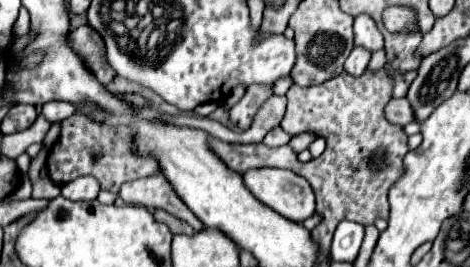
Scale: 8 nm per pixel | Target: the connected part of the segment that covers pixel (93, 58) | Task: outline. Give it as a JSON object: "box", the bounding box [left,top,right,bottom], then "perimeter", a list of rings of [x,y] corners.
{"box":[71,25,115,85],"perimeter":[[[83,25],[71,31],[71,45],[73,49],[85,59],[85,63],[89,65],[89,69],[93,69],[95,77],[107,85],[115,79],[115,69],[107,65],[105,59],[105,41],[101,41],[101,35],[91,27],[91,25]]]}

